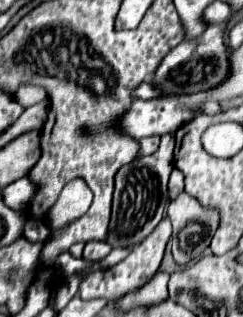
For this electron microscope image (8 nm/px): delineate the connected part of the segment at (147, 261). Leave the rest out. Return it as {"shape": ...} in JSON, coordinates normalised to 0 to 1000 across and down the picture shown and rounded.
{"shape":[[[667,691],[658,707],[642,713],[642,726],[601,757],[584,757],[568,770],[568,782],[543,789],[527,801],[527,814],[510,814],[494,833],[477,833],[469,845],[444,845],[444,852],[412,852],[412,858],[362,864],[346,877],[346,890],[329,896],[329,940],[337,946],[379,946],[379,940],[494,946],[502,934],[519,934],[535,921],[560,921],[584,902],[601,902],[634,877],[650,845],[658,845],[658,826],[667,826],[667,808],[675,808],[675,789],[683,789],[683,770],[691,770],[704,738],[708,710],[695,691]]]}

